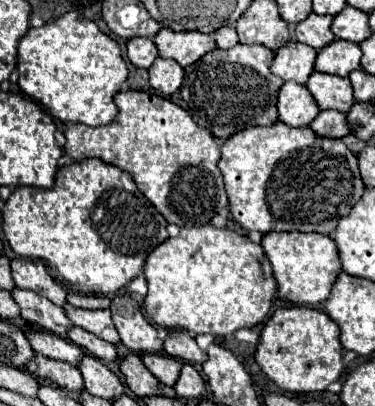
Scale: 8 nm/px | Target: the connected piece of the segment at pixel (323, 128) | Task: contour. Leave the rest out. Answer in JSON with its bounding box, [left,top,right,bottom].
[310,111,350,139]

